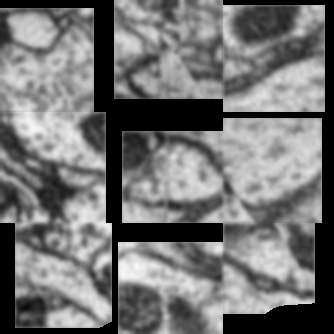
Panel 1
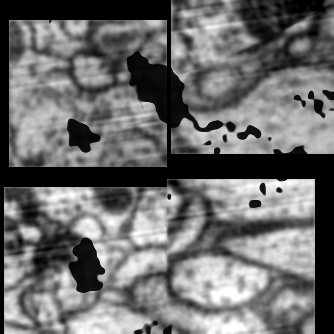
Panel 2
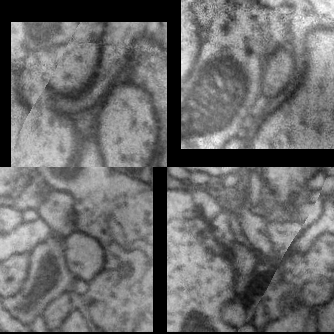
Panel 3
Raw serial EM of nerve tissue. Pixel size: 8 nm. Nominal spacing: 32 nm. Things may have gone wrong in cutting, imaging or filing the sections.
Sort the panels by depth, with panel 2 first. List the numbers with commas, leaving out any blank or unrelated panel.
2, 3, 1

